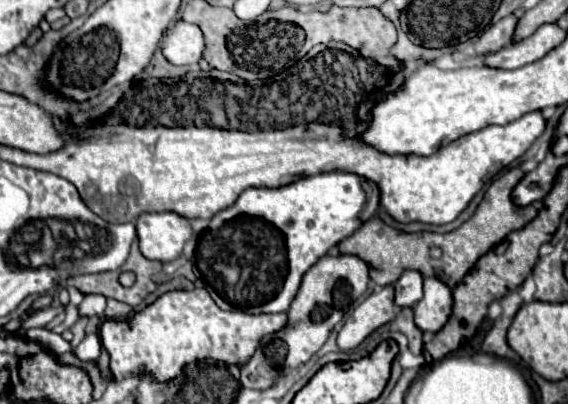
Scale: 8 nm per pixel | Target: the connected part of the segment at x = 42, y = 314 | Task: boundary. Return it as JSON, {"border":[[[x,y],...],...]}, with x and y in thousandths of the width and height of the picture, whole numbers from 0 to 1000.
{"border":[[[106,755],[106,760],[85,760],[85,765],[67,770],[63,780],[56,780],[56,785],[39,804],[39,814],[28,819],[28,829],[39,829],[39,834],[42,834],[46,814],[53,814],[53,809],[81,809],[81,800],[88,800],[88,795],[92,795],[102,775],[109,775],[109,770],[113,770],[109,755]]]}

